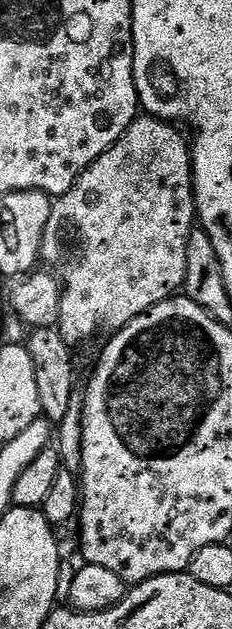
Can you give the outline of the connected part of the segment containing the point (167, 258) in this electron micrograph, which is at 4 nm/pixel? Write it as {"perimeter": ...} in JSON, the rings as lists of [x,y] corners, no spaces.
{"perimeter":[[[148,115],[138,116],[127,127],[127,131],[118,141],[112,145],[67,191],[64,195],[53,201],[51,207],[51,219],[47,219],[47,231],[43,231],[43,243],[41,244],[41,261],[52,267],[59,274],[61,282],[61,314],[56,323],[56,328],[61,330],[63,339],[69,346],[77,347],[80,341],[96,335],[100,329],[116,331],[122,329],[127,323],[131,323],[139,315],[143,315],[152,305],[158,305],[160,301],[168,301],[184,286],[187,275],[187,238],[198,220],[197,204],[193,198],[193,154],[190,142],[180,133],[182,130],[176,124],[160,121],[157,117]]]}

